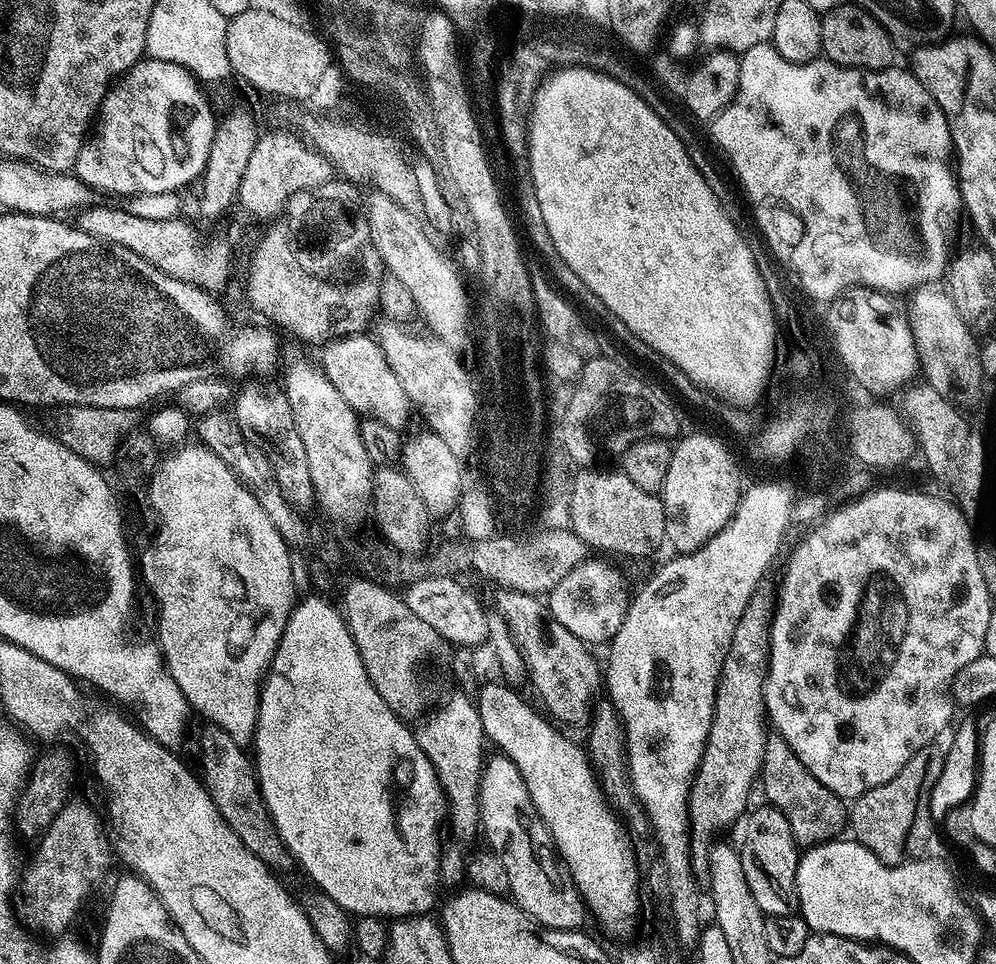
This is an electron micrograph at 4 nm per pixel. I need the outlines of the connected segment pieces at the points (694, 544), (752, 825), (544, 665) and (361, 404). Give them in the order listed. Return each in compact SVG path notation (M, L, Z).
M694 432L685 435L672 449L670 470L666 470L666 482L662 499L666 514L667 543L676 547L677 553L696 552L718 530L722 530L736 513L742 495L740 472L730 453L720 440L711 434Z
M752 806L745 810L736 820L730 836L738 845L746 886L750 886L750 894L754 894L754 902L758 902L764 915L797 914L800 903L796 893L796 867L802 852L788 819L774 807L763 807Z
M503 590L496 594L495 609L508 623L510 634L528 668L527 679L530 684L532 680L544 703L543 711L561 725L587 725L594 715L596 691L599 688L601 691L602 688L602 668L601 665L600 668L596 665L596 660L592 657L593 649L574 638L574 634L570 634L570 630L566 630L566 626L554 618L547 603L539 595Z
M357 334L355 336L341 336L339 340L330 340L323 345L319 367L330 378L334 390L346 398L346 402L358 414L372 417L375 420L390 425L392 428L403 429L403 424L408 420L410 405L406 390L402 390L402 382L394 378L394 370L384 357L384 351L380 349L379 343L372 340L368 334Z

